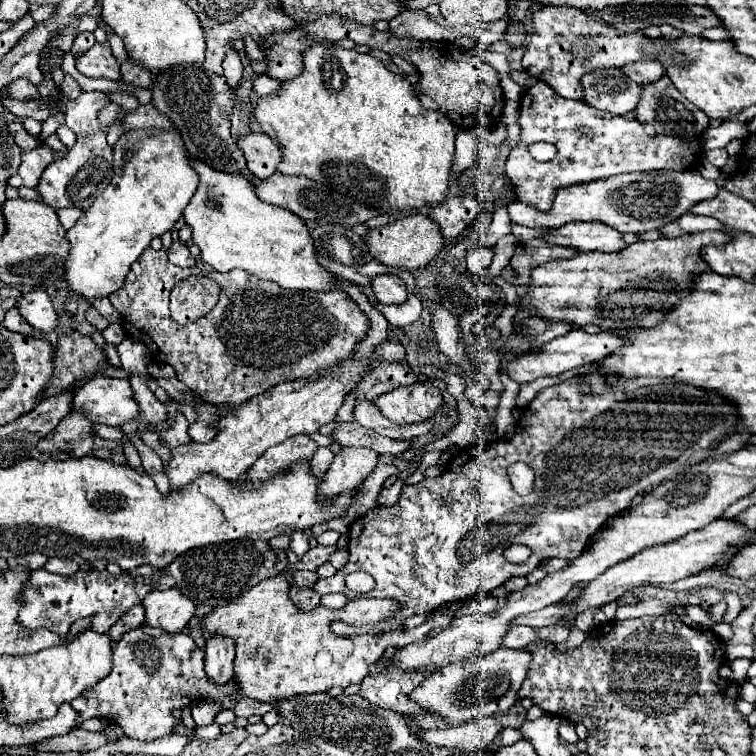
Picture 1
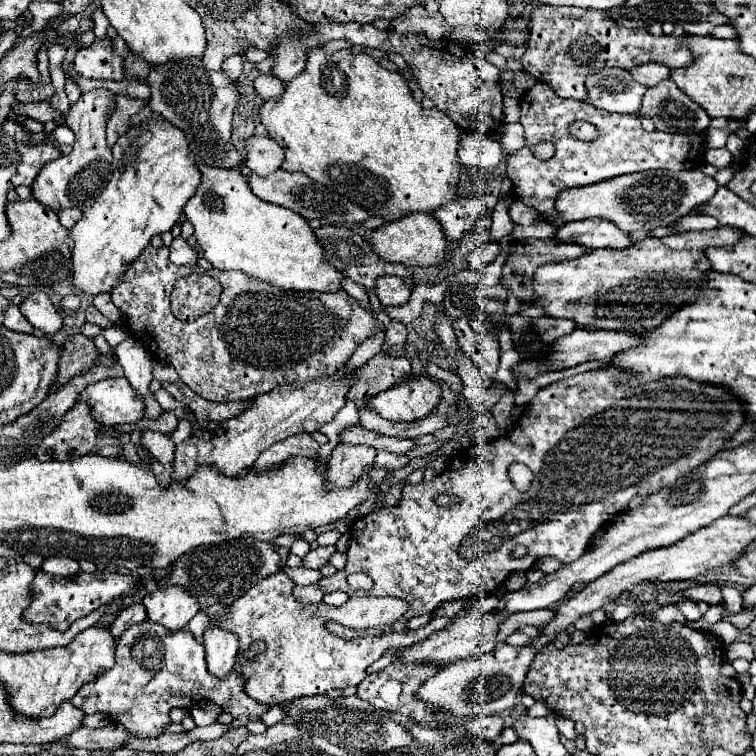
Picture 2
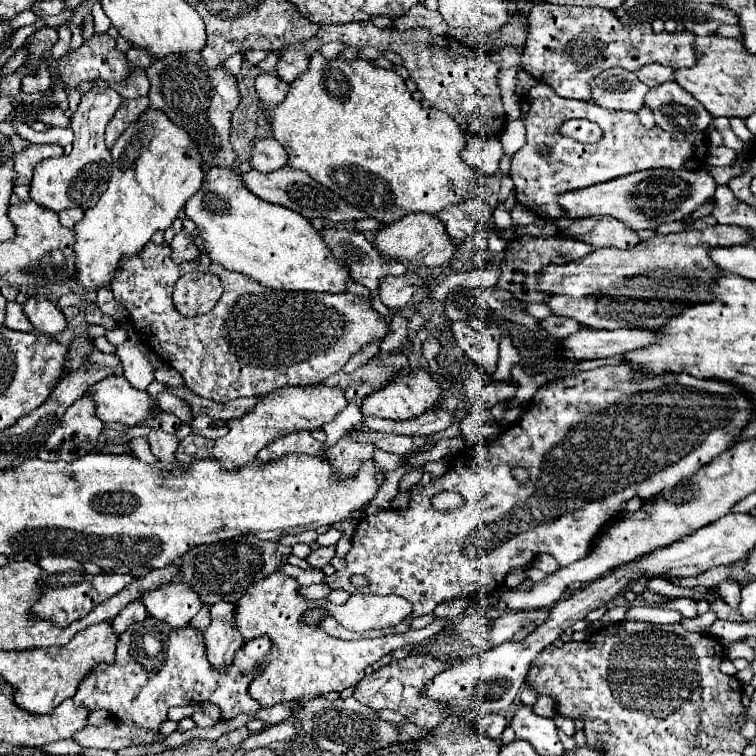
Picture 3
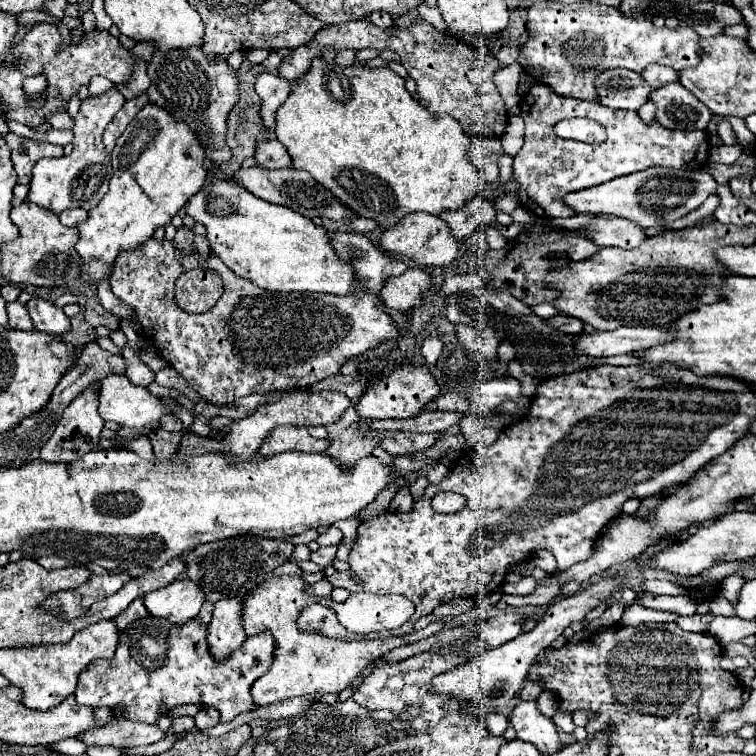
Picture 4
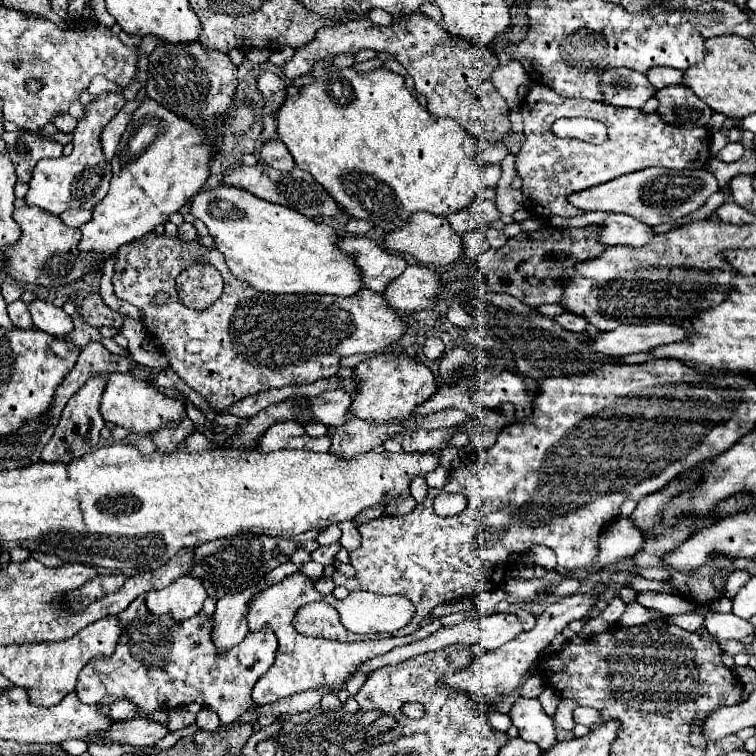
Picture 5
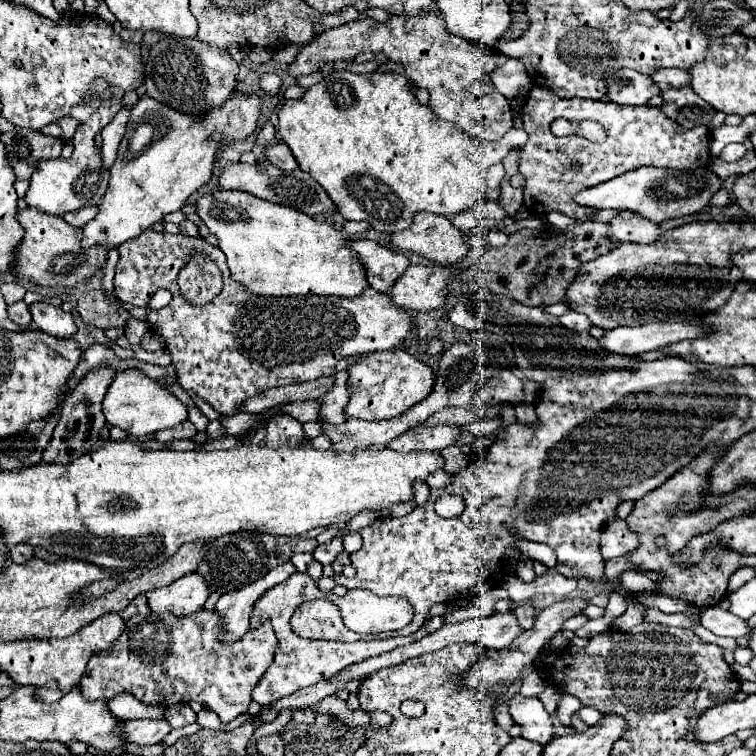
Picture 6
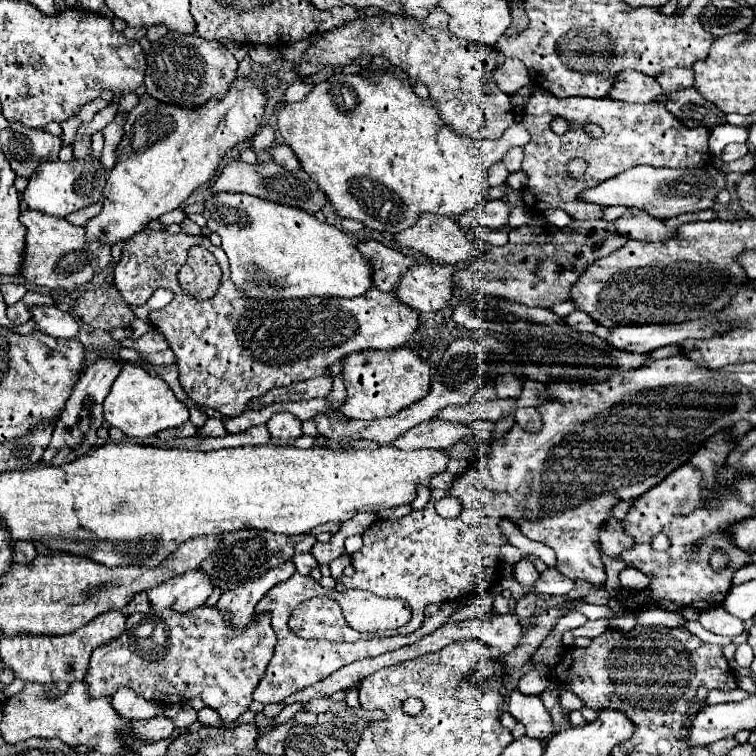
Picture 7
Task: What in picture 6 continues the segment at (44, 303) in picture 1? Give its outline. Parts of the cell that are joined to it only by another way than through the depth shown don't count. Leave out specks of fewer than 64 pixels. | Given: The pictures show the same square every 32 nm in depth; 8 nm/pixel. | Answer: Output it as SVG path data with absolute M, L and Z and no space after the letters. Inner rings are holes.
M32 304L30 306L32 322L38 330L56 336L56 338L72 338L76 334L76 324L72 314L60 310L52 304Z

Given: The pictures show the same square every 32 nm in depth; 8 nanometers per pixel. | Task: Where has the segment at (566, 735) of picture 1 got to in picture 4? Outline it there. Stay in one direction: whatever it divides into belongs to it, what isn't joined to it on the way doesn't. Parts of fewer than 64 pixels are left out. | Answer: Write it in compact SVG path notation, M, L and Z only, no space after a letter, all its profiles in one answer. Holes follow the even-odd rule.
M558 708L556 714L552 716L552 720L554 720L554 724L556 724L560 730L564 730L564 732L574 732L574 722L572 722L570 710Z

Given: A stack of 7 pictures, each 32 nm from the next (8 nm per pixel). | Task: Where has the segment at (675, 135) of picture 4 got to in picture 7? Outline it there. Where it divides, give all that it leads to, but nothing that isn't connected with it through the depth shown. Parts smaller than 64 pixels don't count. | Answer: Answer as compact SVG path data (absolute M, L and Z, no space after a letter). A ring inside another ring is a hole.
M534 90L532 98L528 100L528 104L524 106L524 124L528 128L528 132L532 134L532 140L524 146L524 162L522 162L522 170L528 174L528 184L524 188L524 204L532 210L538 212L540 210L548 210L548 208L562 208L566 210L574 220L600 220L604 214L604 206L596 206L596 204L588 204L588 202L580 202L580 192L586 188L592 188L596 184L600 184L602 180L608 180L632 166L638 164L650 164L650 166L668 166L668 168L702 168L710 162L710 150L708 150L708 136L710 129L706 126L697 126L696 128L686 128L684 124L680 124L680 120L676 120L676 116L672 116L666 108L664 102L646 102L646 104L632 104L632 102L622 102L622 100L612 100L612 98L564 98L558 100L554 98L550 92L546 90ZM554 116L562 116L568 122L568 132L558 136L552 132L550 122ZM588 124L596 124L604 130L602 138L594 138L590 134L586 134L586 126ZM572 158L584 158L588 162L588 172L580 178L580 180L570 180L566 174L566 164Z

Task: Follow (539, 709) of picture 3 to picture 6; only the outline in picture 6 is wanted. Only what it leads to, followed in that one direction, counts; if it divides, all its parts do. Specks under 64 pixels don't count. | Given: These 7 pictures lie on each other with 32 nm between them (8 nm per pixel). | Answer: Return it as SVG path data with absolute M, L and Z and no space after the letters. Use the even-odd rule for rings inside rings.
M550 686L550 688L546 688L540 696L538 696L540 700L542 700L542 704L544 704L544 708L552 714L554 710L556 710L556 706L558 706L558 700L560 700L560 692L556 692L556 686Z

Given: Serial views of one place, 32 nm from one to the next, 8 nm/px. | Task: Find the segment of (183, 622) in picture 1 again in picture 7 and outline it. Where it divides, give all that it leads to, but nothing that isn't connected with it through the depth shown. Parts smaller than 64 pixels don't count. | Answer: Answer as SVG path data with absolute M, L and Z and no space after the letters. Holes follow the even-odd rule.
M196 568L148 590L148 598L156 612L168 606L174 608L176 612L186 612L204 604L212 590L214 590L212 578L204 570Z

